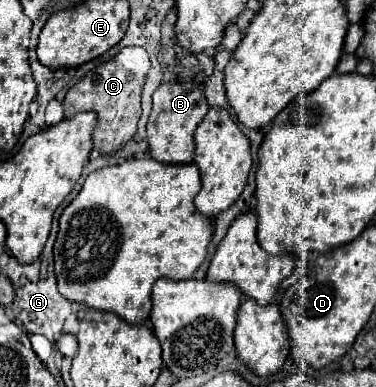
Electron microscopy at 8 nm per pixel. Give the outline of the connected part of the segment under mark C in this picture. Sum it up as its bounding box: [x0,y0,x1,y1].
[65,48,149,154]

